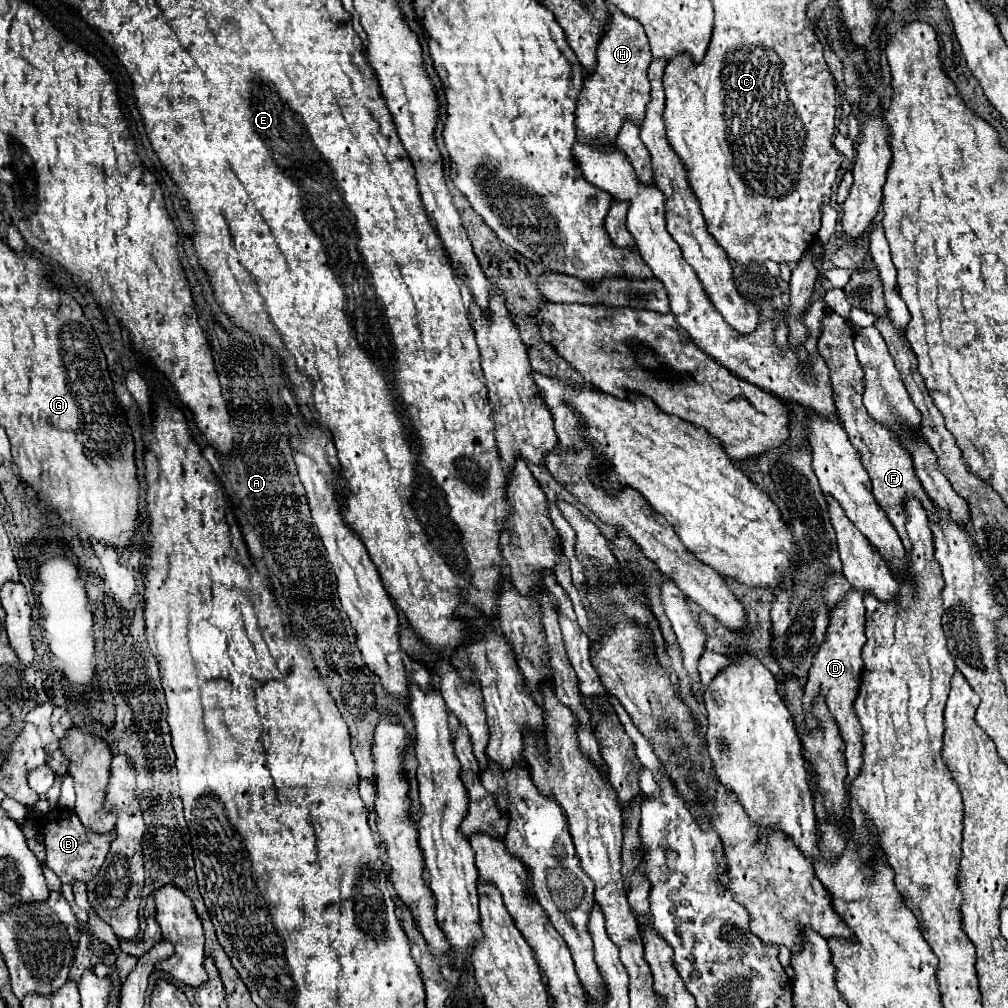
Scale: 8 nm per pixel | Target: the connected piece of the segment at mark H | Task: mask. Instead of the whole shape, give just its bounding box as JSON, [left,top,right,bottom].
[576,7,652,143]

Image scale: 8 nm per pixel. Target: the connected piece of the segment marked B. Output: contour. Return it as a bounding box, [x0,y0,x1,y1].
[38,809,116,883]

